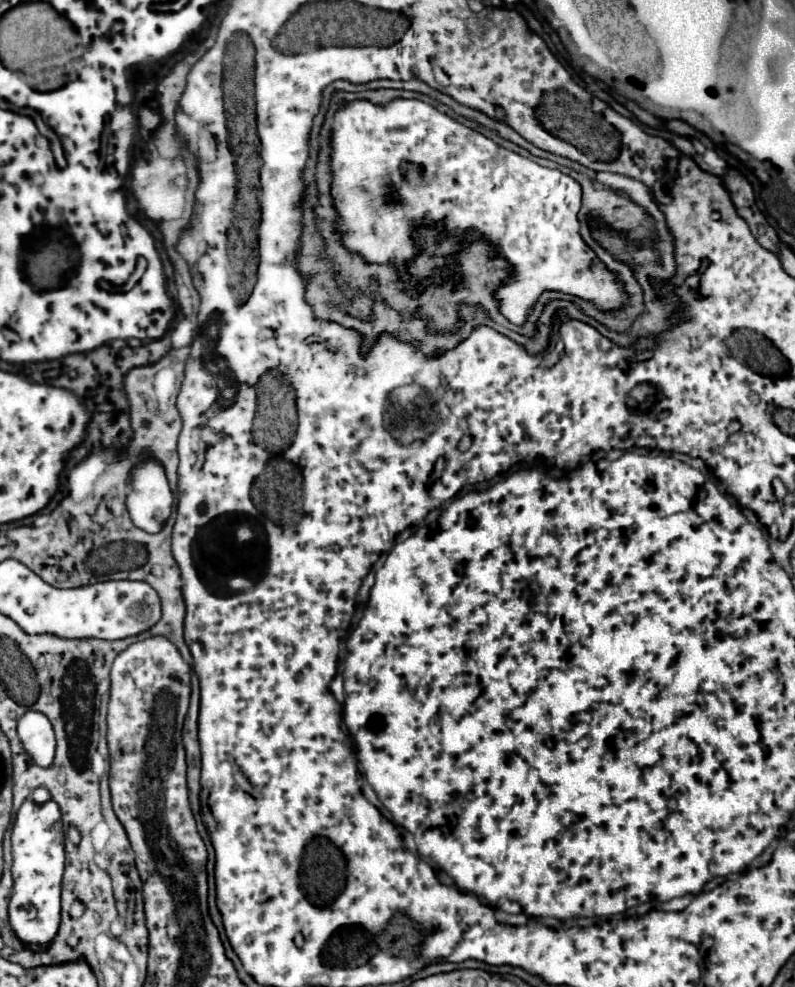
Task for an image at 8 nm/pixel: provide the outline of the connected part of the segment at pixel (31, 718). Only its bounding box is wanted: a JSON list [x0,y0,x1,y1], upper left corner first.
[17,711,55,767]

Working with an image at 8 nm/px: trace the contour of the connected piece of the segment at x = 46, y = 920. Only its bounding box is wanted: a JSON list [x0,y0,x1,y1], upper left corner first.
[9,799,64,951]

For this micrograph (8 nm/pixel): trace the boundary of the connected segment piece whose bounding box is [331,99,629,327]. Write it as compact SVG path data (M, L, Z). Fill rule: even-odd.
M367 99L341 101L333 115L331 149L331 197L337 213L335 231L341 235L341 245L349 253L361 255L365 263L393 265L397 279L405 283L405 293L409 293L407 281L411 279L407 269L423 249L415 241L415 231L435 229L443 237L463 237L459 239L459 251L463 251L465 245L475 243L479 237L485 237L489 245L493 245L495 253L511 265L511 277L495 289L493 297L499 303L499 313L517 327L525 325L545 291L579 297L599 311L617 311L629 305L625 283L615 271L607 269L581 237L577 215L583 191L569 175L541 167L509 149L503 149L485 135L417 99L393 99L387 105L375 105ZM409 167L421 169L429 181L427 187L405 191L405 175Z

